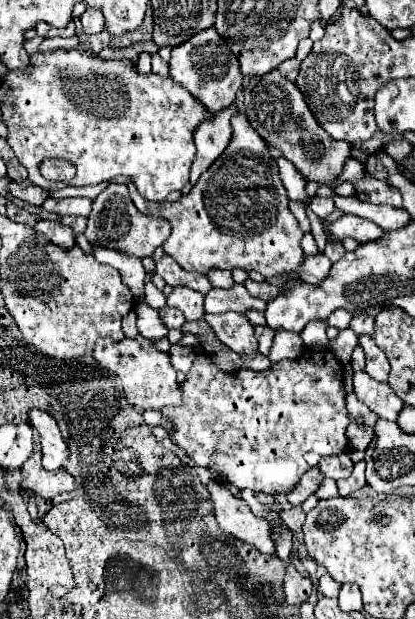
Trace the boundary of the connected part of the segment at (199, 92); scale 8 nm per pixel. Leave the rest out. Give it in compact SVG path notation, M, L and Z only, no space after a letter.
M214 28L198 32L198 36L192 36L190 40L186 40L186 44L180 44L172 50L170 76L174 78L174 82L188 88L198 100L202 100L202 104L214 114L222 108L228 108L234 102L236 92L242 88L242 72L238 58L232 56L230 48Z

